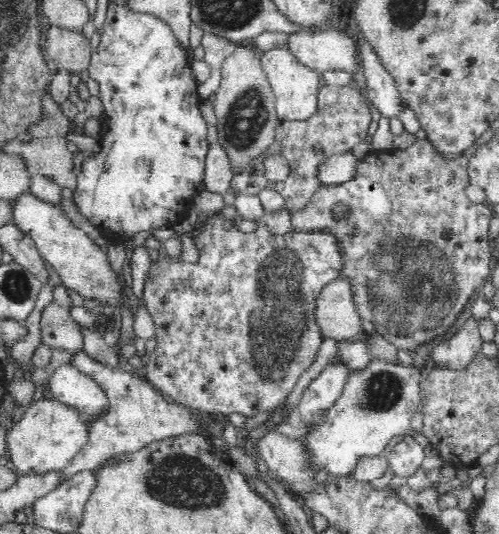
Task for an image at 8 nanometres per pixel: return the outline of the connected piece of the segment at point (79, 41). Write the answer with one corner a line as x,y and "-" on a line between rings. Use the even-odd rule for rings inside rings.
50,26
43,43
44,53
47,53
53,62
69,75
80,75
89,68
91,59
90,38
82,32

